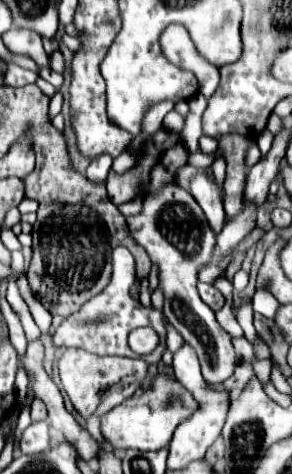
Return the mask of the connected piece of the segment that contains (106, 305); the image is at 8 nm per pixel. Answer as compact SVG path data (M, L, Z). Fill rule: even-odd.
M123 246L115 248L113 250L113 276L111 276L111 282L107 284L107 288L101 294L97 294L87 304L83 304L81 312L75 312L75 314L71 314L69 318L65 318L61 322L61 326L53 334L53 346L65 346L65 348L77 346L77 348L83 348L83 350L99 354L99 356L117 354L117 356L137 358L137 354L131 352L131 348L127 344L127 336L129 336L131 330L135 330L139 326L151 326L159 334L159 346L151 354L145 354L141 358L145 362L159 362L161 354L165 350L165 324L163 324L165 316L163 316L163 312L157 312L149 306L149 308L145 308L145 318L143 318L141 302L131 300L131 296L129 296L129 288L133 286L133 282L135 282L133 254Z

